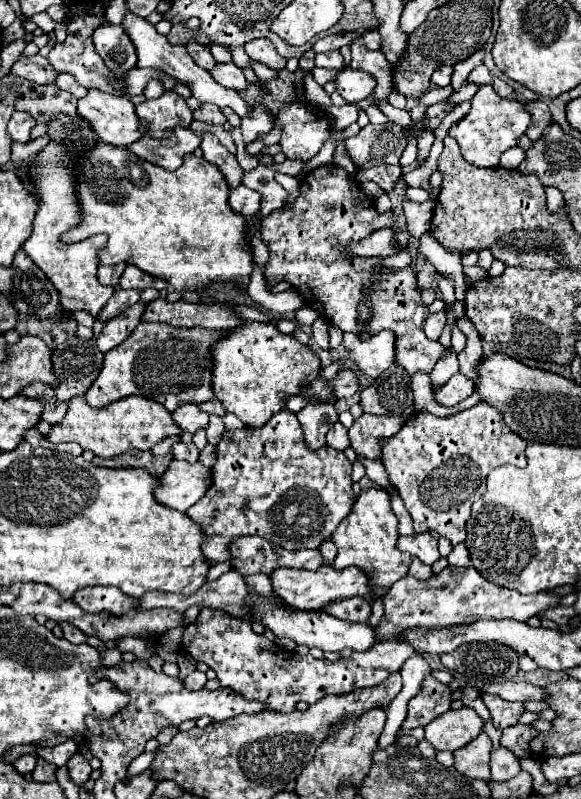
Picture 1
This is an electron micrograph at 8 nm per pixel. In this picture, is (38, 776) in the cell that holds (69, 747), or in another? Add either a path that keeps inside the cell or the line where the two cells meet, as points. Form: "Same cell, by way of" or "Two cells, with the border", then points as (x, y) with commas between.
Two cells, with the border (38, 756), (44, 758), (47, 762), (50, 762), (51, 764), (54, 764), (58, 767)

